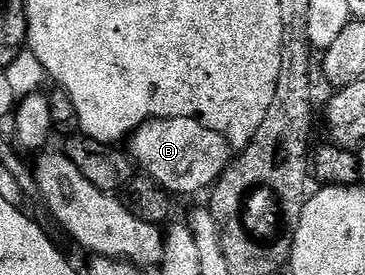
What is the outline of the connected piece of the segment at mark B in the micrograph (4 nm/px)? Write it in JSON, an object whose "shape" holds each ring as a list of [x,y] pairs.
{"shape":[[[191,118],[148,120],[128,137],[127,151],[134,165],[144,175],[151,176],[170,194],[176,194],[178,197],[201,192],[204,188],[205,191],[212,189],[231,163],[231,149],[223,134]]]}

